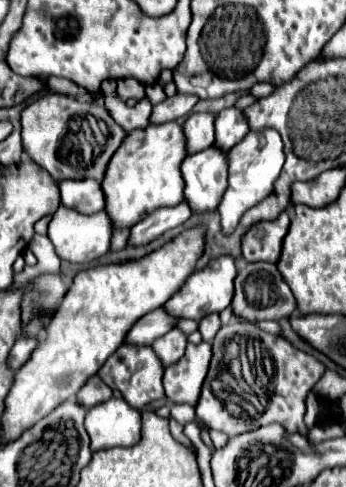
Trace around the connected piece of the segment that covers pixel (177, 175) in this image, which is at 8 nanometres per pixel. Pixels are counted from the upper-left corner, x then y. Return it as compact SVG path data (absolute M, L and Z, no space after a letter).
M166 122L166 124L150 124L144 130L132 130L128 136L122 140L120 148L114 152L114 156L108 162L104 180L102 180L102 190L106 194L106 210L116 218L116 228L132 226L140 222L140 218L146 218L152 210L160 206L176 206L184 198L184 180L180 172L180 164L186 158L186 136L184 130L178 122Z

